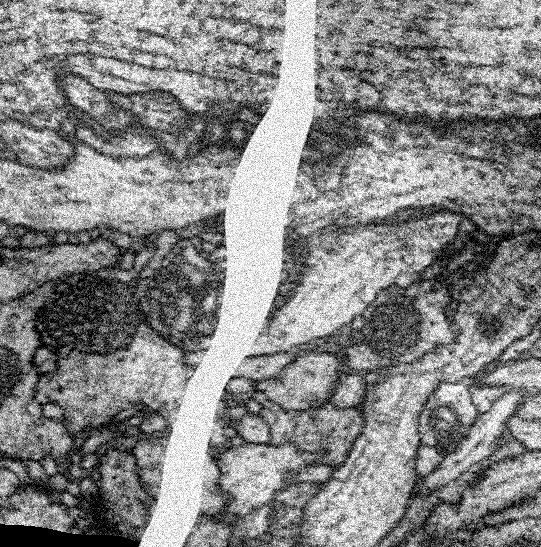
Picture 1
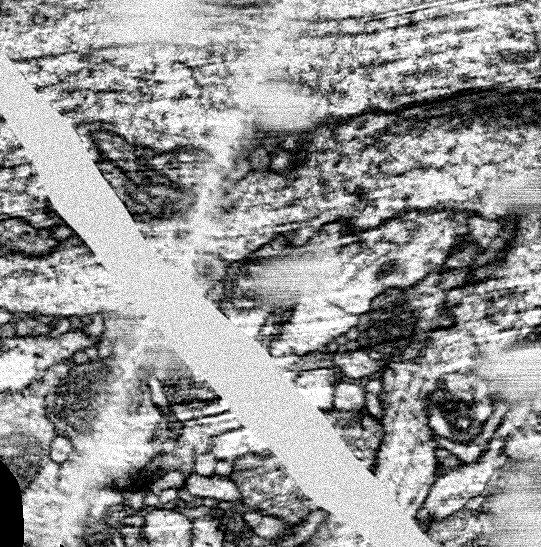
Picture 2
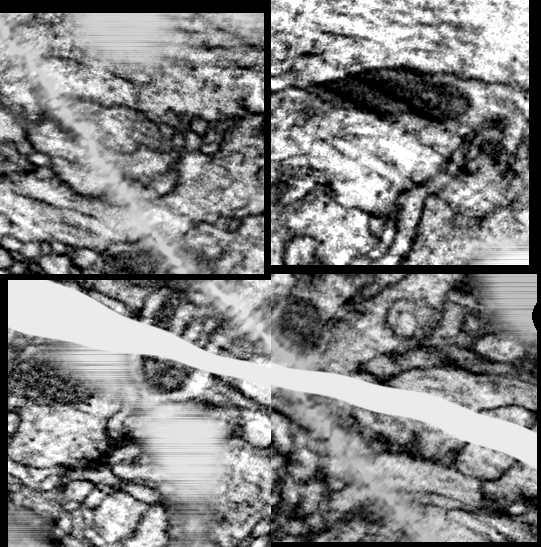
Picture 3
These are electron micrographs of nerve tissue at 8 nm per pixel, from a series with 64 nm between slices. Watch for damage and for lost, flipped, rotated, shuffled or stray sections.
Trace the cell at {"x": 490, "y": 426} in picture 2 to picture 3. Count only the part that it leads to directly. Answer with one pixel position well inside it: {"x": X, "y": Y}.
{"x": 336, "y": 466}

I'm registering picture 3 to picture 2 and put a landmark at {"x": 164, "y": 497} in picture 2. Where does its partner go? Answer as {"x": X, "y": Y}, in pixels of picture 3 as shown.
{"x": 125, "y": 480}

